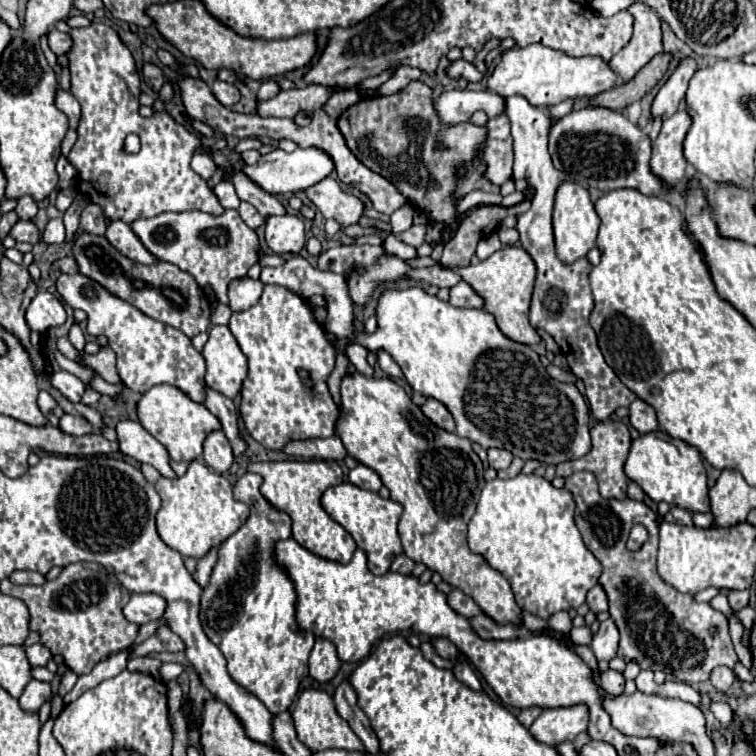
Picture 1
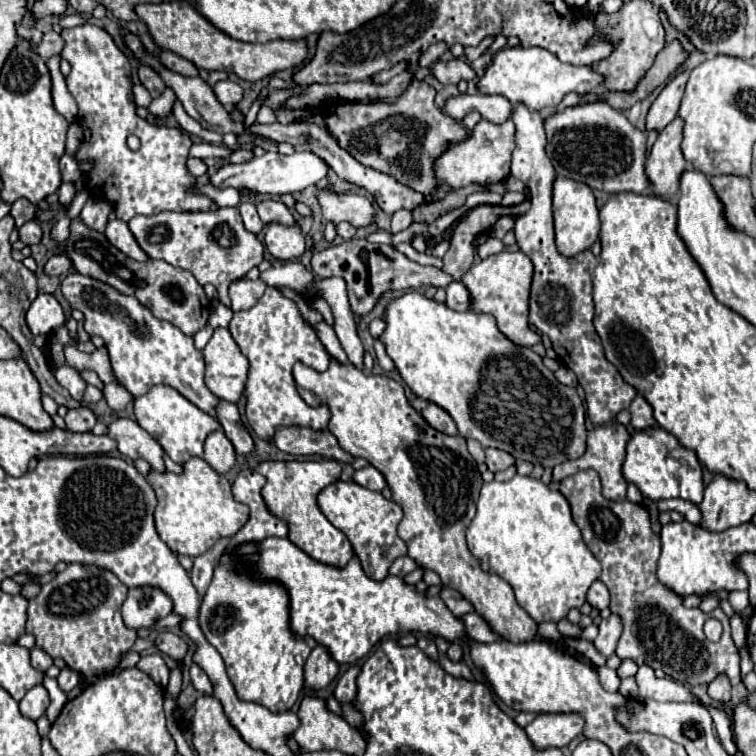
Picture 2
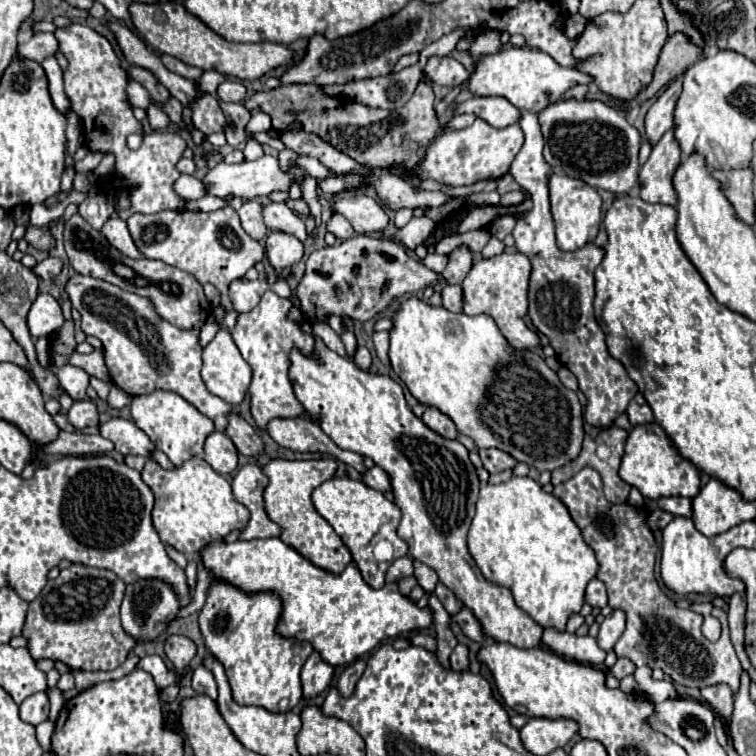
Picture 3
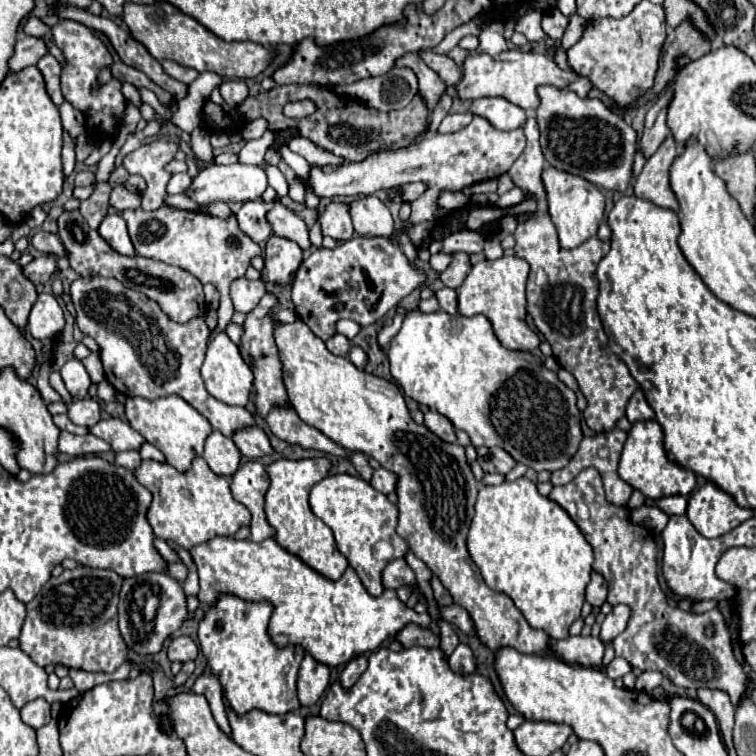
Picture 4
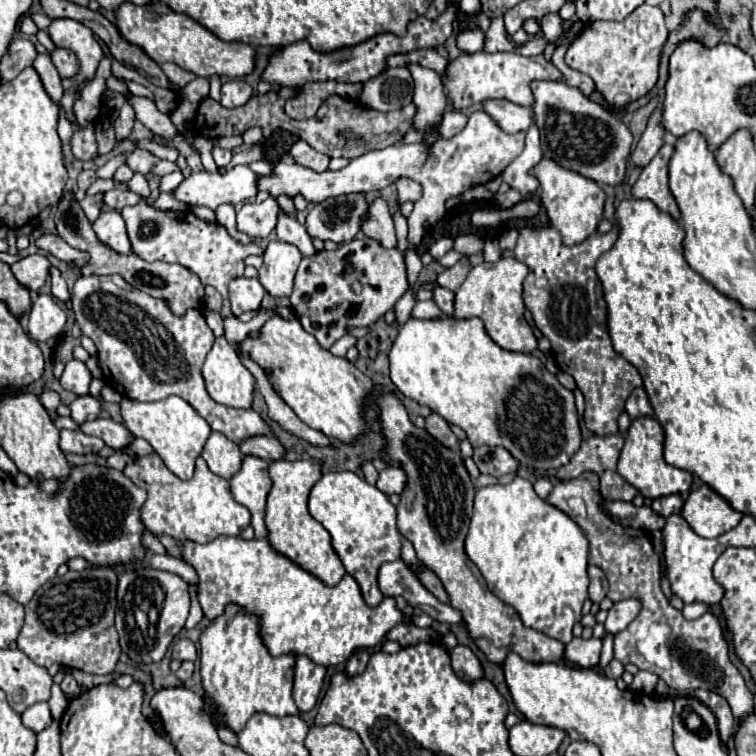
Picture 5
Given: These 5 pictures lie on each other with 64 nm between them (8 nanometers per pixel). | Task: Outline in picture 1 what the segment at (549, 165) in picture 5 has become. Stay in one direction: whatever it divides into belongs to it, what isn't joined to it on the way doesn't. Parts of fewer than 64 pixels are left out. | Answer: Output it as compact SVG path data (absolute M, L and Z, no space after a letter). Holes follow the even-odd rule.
M576 182L560 184L556 192L556 202L554 202L552 226L554 226L554 238L556 238L556 254L564 264L572 264L584 258L594 248L600 218L596 216L590 194L582 184L576 184Z

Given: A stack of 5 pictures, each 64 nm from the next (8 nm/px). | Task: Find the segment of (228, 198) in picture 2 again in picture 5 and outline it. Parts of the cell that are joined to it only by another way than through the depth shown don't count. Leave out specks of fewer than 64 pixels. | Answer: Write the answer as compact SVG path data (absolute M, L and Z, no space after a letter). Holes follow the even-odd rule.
M182 172L166 174L166 176L164 176L164 180L162 180L162 184L160 184L160 190L162 190L162 192L174 192L182 180L184 180Z

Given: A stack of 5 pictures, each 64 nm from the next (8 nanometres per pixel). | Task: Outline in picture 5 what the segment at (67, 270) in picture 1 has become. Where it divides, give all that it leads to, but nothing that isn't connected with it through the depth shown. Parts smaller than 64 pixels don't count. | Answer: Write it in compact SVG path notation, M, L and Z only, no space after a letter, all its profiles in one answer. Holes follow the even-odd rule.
M32 254L26 256L24 260L12 264L12 272L16 276L16 280L20 280L20 284L24 284L26 288L30 288L32 292L38 292L38 288L48 280L50 276L50 262L46 256L42 254Z

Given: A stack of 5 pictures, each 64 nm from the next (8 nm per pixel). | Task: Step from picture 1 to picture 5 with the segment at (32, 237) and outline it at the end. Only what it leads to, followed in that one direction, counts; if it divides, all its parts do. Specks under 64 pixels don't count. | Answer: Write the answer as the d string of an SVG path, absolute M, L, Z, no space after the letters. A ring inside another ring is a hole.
M42 234L40 238L36 238L34 242L38 248L50 252L52 256L64 260L64 262L74 262L78 268L82 268L88 262L88 256L84 256L84 252L76 252L72 246L68 246L60 236L56 234Z

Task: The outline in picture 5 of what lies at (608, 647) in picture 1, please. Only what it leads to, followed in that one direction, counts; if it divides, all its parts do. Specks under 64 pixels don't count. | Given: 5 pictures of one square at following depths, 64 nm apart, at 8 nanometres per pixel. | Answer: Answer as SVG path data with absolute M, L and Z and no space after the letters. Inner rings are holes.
M620 600L620 602L616 602L610 608L608 618L604 622L606 634L622 632L636 618L636 612L640 612L640 602L638 600Z

